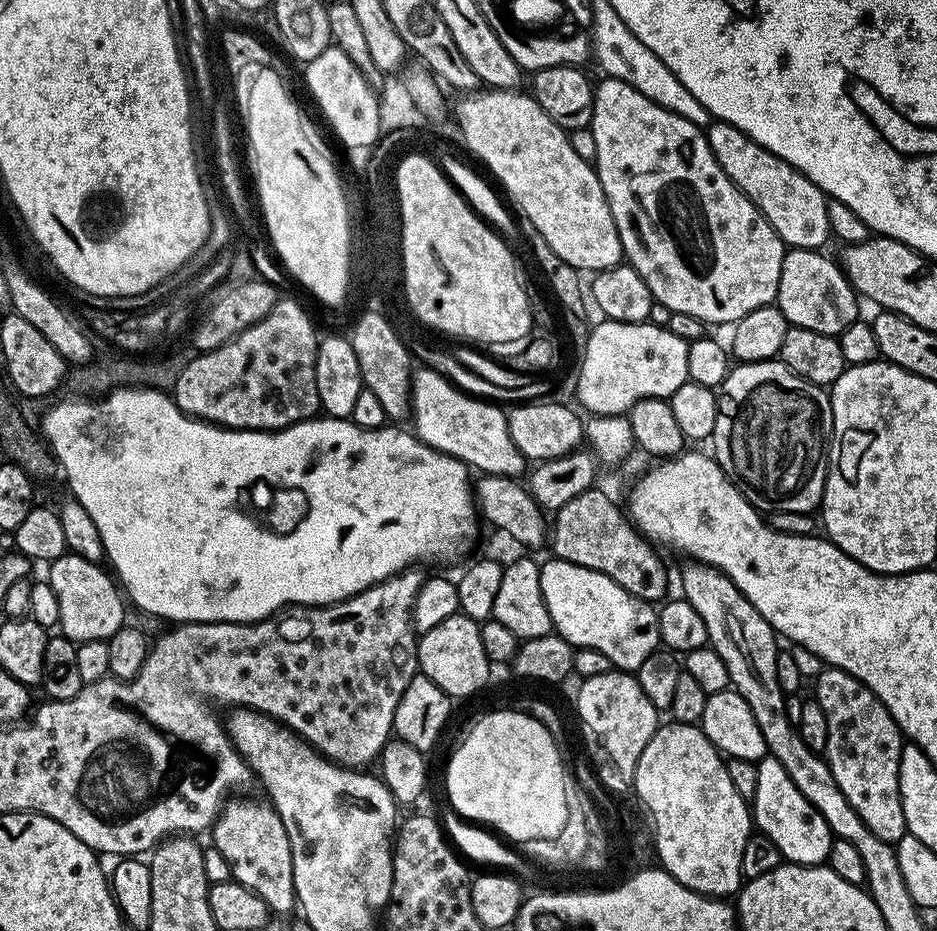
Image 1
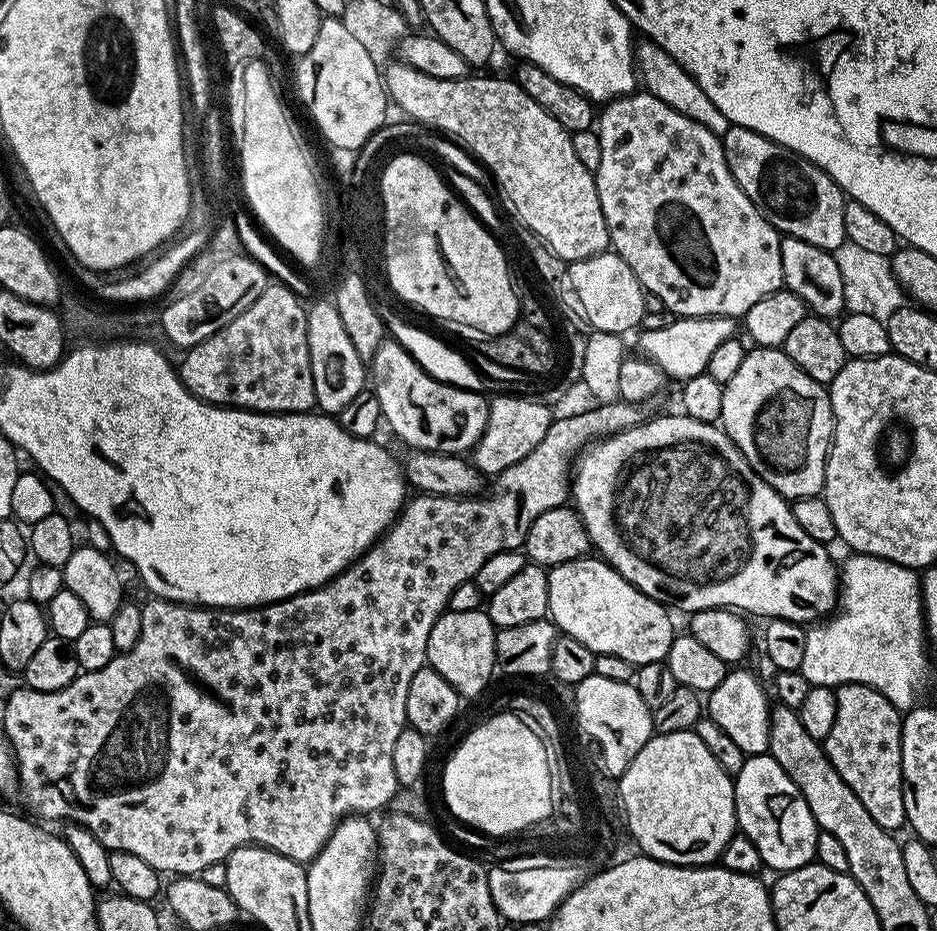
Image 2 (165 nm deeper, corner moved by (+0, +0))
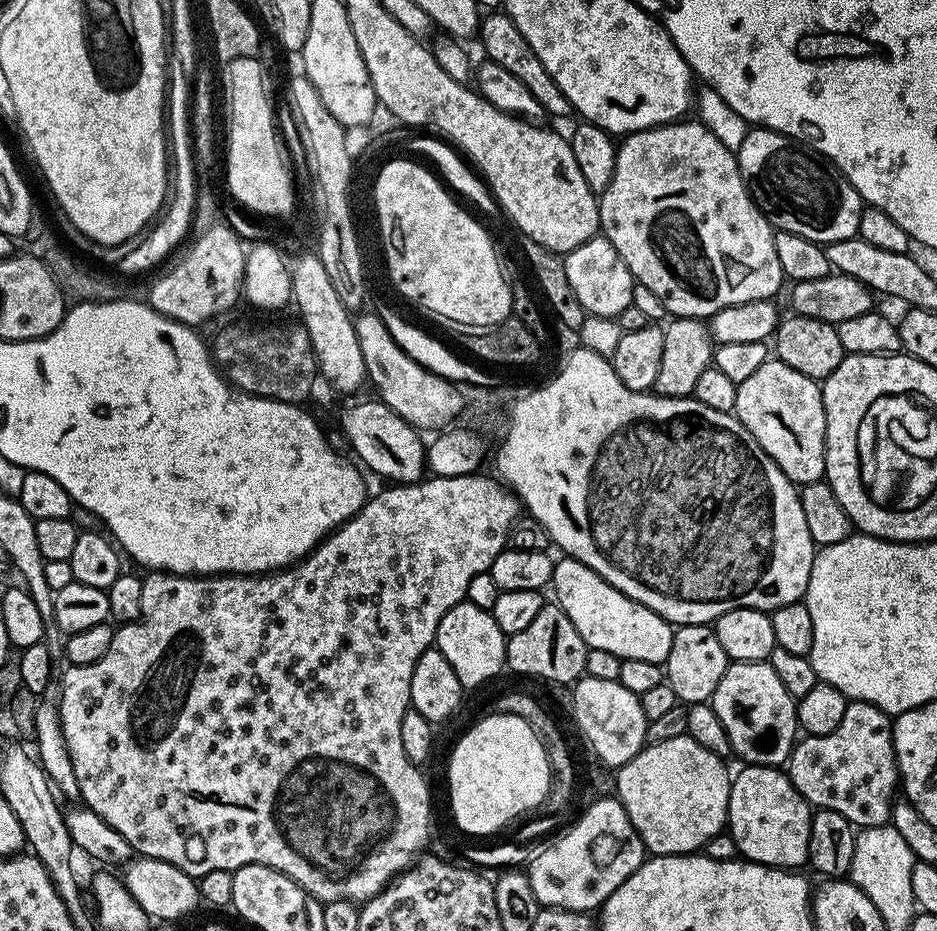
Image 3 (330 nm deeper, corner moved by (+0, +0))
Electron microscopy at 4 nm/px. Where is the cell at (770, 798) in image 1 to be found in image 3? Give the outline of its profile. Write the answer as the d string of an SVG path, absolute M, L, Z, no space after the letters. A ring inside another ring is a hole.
M744 766L737 776L735 773L731 786L726 828L734 838L737 853L753 864L768 864L772 868L796 870L801 867L799 864L807 865L813 809L794 790L787 775L776 766Z

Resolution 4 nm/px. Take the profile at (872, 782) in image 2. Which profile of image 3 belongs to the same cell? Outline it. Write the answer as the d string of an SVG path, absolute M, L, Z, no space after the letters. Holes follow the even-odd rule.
M849 700L842 722L821 736L805 735L797 739L786 761L786 775L798 794L813 809L825 808L842 814L857 829L877 828L892 819L892 805L898 796L898 769L892 741L893 717L878 706L861 700Z

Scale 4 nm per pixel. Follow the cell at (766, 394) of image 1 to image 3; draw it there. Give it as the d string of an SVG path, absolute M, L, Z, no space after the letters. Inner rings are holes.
M770 358L746 382L736 386L737 420L754 434L758 446L786 474L786 478L797 486L824 480L824 435L826 434L826 414L824 413L824 393L815 380L790 370L780 360Z

